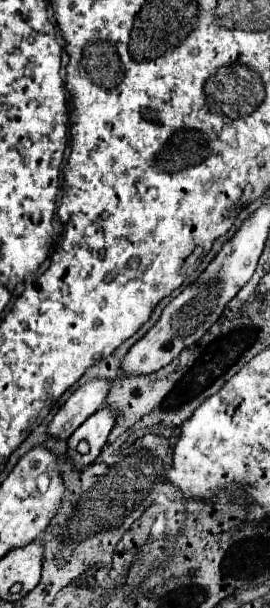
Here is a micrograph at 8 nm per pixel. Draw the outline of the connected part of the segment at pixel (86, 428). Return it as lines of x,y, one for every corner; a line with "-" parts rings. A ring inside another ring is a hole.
102,407
94,415
90,415
88,421
84,421
70,435
70,439
68,439
68,455
72,457
72,463
74,463
76,469
84,469
88,463
92,463
98,457
98,453
106,445
106,437
110,435
110,431
114,427
114,419
118,419
118,411
114,411
110,407
-
84,439
90,443
90,451
86,455
78,457
76,447

